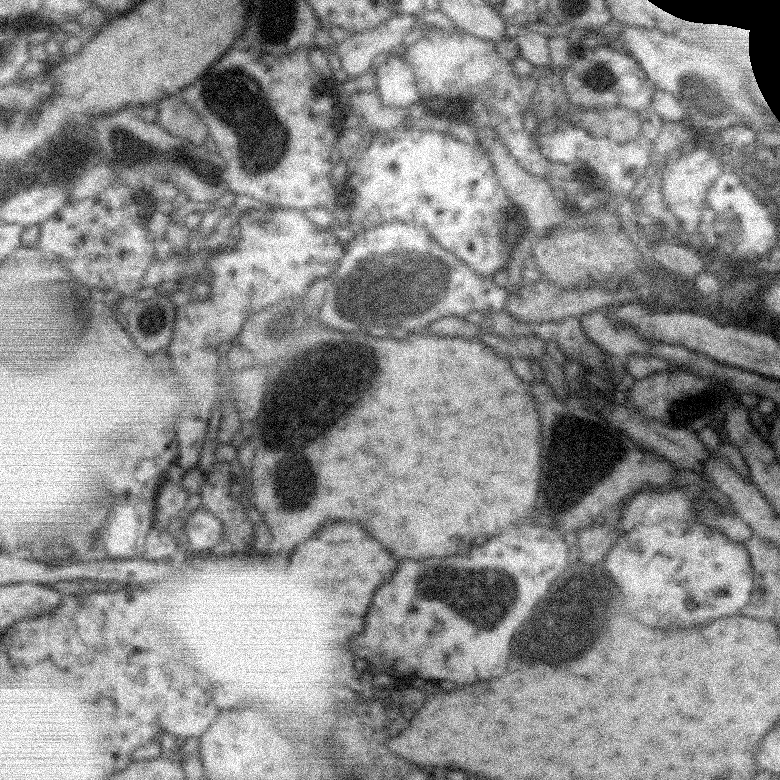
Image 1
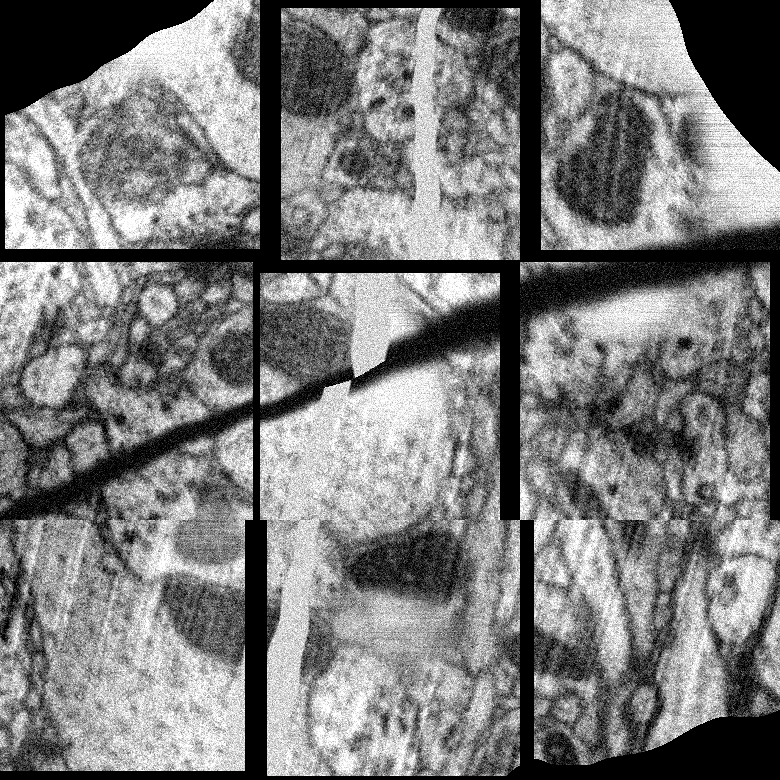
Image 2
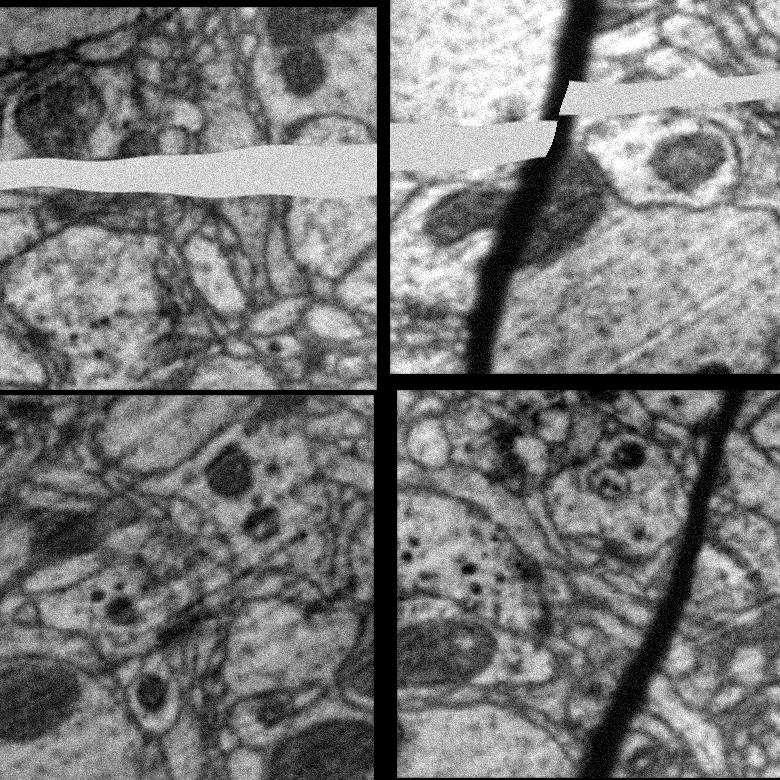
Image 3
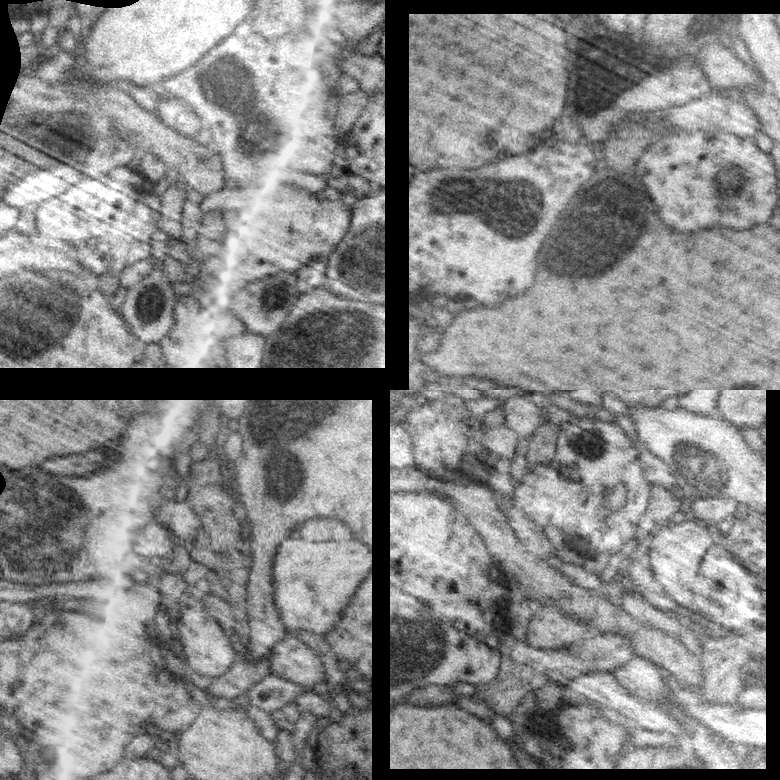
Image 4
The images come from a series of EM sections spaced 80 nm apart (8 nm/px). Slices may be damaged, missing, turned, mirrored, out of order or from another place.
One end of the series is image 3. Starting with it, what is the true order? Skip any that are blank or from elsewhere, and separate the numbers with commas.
3, 4, 1, 2

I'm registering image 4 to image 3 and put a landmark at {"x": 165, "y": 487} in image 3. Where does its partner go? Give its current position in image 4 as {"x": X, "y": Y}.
{"x": 166, "y": 91}

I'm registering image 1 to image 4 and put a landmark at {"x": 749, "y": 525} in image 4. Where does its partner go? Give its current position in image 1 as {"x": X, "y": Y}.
{"x": 760, "y": 157}

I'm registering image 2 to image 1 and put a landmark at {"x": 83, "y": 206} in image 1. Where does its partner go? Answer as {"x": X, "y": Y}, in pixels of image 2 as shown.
{"x": 446, "y": 51}

